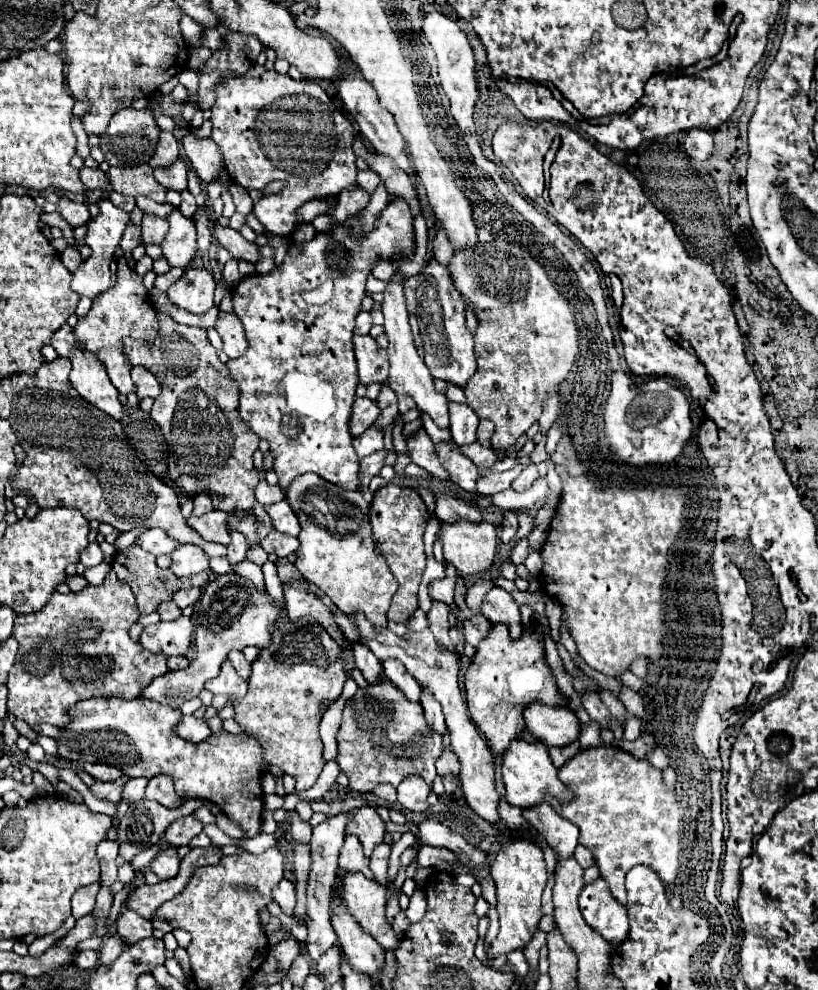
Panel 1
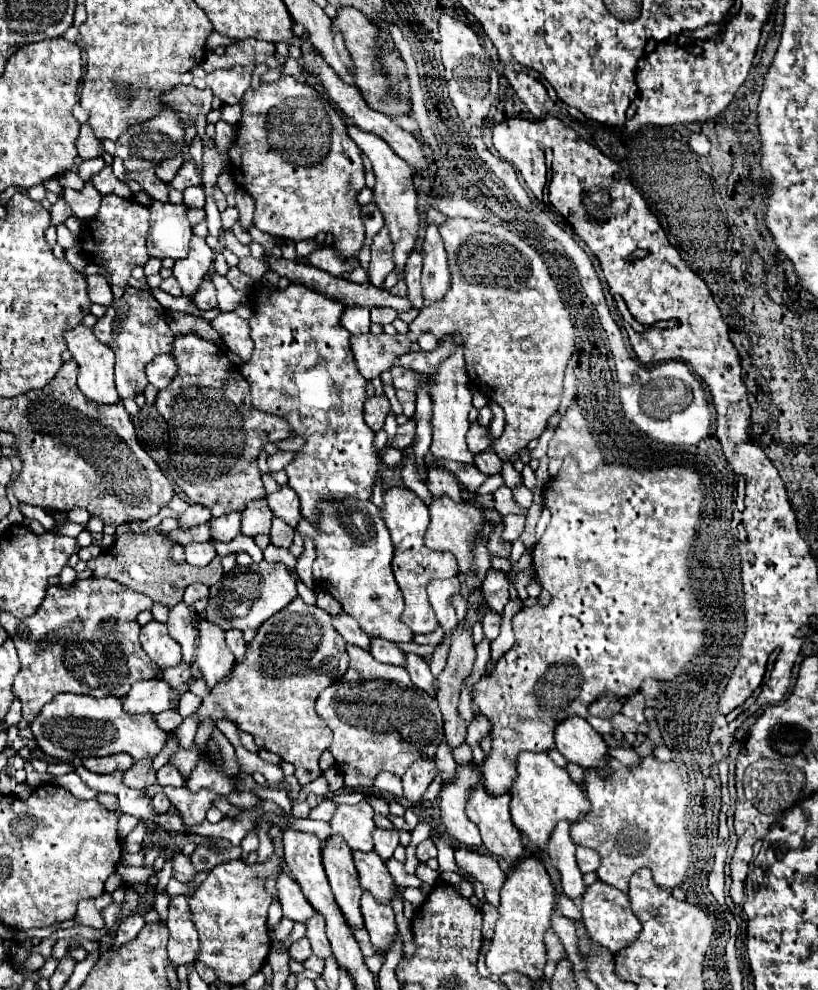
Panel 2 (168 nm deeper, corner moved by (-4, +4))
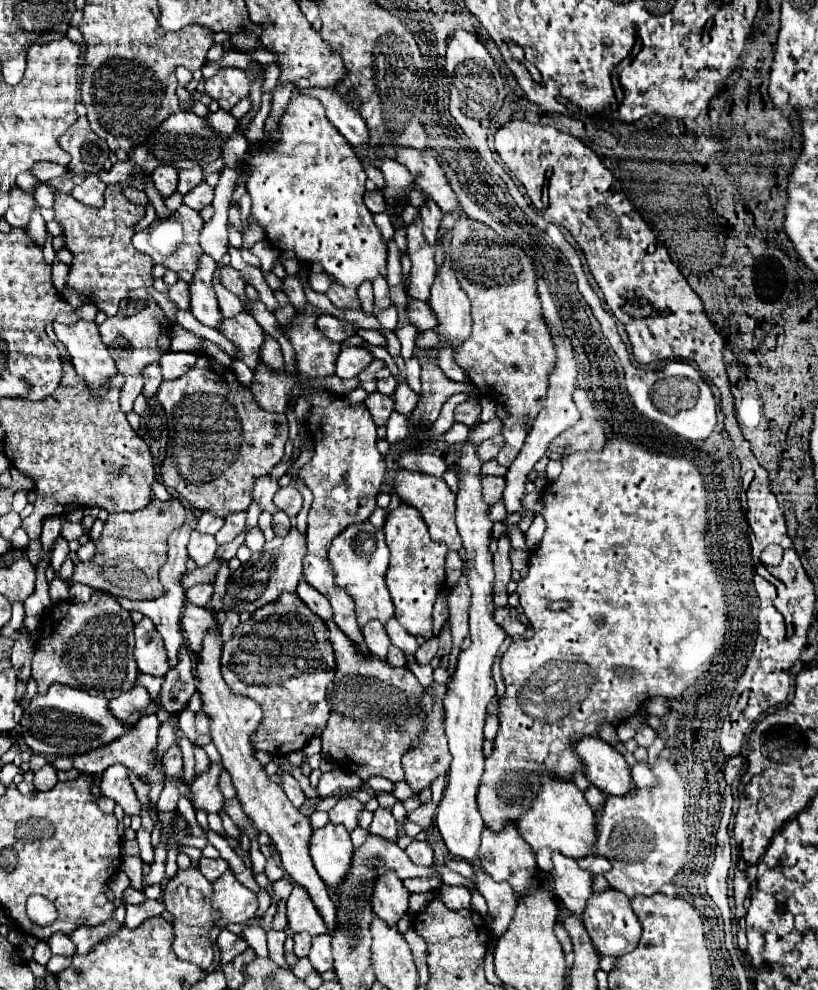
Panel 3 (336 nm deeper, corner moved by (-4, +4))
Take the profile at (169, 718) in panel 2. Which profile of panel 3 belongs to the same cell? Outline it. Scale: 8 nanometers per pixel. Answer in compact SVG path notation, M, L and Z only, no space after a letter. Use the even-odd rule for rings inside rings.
M146 716L142 718L134 730L126 730L126 734L122 734L120 738L116 738L114 742L106 744L106 746L100 746L98 750L90 750L86 754L80 754L80 756L74 756L72 758L72 764L76 770L80 772L90 772L90 774L102 774L108 766L120 762L124 764L126 768L134 768L140 776L146 776L152 768L154 768L154 760L156 760L156 740L158 740L158 718L156 716Z

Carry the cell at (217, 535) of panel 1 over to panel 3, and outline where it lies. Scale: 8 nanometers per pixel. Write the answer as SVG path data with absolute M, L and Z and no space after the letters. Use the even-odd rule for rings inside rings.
M246 512L230 514L230 516L226 516L224 528L216 534L216 542L218 542L218 544L228 544L228 542L232 542L238 534L244 532L244 528L246 528Z

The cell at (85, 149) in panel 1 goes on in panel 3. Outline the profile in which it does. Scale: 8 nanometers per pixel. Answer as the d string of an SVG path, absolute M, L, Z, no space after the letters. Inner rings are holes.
M78 118L66 130L66 134L58 138L58 144L62 150L70 154L72 160L68 164L68 170L72 170L74 174L98 174L104 168L104 162L110 154L106 142L102 142L102 138L98 138L90 130L86 118Z

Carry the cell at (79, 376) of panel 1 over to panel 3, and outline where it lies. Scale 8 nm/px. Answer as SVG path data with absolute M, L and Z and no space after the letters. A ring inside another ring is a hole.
M78 320L70 326L54 324L54 332L58 342L66 346L76 372L88 382L94 394L118 372L108 346L100 340L98 326L94 322Z

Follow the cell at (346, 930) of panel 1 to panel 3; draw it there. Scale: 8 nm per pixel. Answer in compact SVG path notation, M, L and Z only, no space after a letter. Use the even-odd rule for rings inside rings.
M328 822L324 828L312 830L310 856L318 876L330 890L334 890L334 886L346 878L346 870L350 870L352 850L354 846L350 842L350 834L342 826Z

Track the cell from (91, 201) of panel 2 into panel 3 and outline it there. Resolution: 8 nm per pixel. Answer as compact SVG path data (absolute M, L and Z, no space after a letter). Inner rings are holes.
M94 176L94 178L86 178L82 184L74 186L72 196L86 206L100 208L104 202L104 188L106 188L104 182L100 182L100 178Z

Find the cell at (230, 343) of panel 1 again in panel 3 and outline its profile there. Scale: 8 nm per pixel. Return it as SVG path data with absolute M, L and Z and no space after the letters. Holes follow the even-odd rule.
M242 312L234 318L228 318L226 322L222 322L220 332L236 346L240 360L254 370L258 366L260 348L264 344L264 330L254 320L254 316L248 312Z

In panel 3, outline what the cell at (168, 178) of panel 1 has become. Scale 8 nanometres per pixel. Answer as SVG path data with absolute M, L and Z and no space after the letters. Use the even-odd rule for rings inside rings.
M194 166L192 170L180 170L180 182L178 182L178 192L184 196L186 192L190 192L194 186L198 186L204 180L202 168Z

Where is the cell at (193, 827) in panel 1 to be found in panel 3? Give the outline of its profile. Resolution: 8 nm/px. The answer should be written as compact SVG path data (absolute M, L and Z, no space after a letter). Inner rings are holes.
M212 762L210 768L202 774L196 776L194 784L190 786L192 792L192 802L202 808L206 814L208 812L218 812L222 810L224 804L224 796L218 788L218 780L220 780L220 772L222 772L222 764Z

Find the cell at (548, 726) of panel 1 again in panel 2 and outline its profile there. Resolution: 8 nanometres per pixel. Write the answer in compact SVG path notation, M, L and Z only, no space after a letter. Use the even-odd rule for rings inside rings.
M572 716L566 718L562 724L556 724L554 746L568 762L576 762L582 768L606 770L606 742L580 716Z

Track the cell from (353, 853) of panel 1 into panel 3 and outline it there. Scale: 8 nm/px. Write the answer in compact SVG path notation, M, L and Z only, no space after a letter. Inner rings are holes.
M386 874L386 878L378 878L378 886L374 886L374 914L388 926L396 926L408 912L408 898L410 892L404 888L402 880L398 880L396 874Z

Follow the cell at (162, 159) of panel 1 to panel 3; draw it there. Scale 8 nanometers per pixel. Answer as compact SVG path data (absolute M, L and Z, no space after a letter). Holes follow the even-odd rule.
M158 166L158 170L152 172L152 182L154 182L156 190L162 194L162 198L168 198L176 192L178 170L172 166Z

